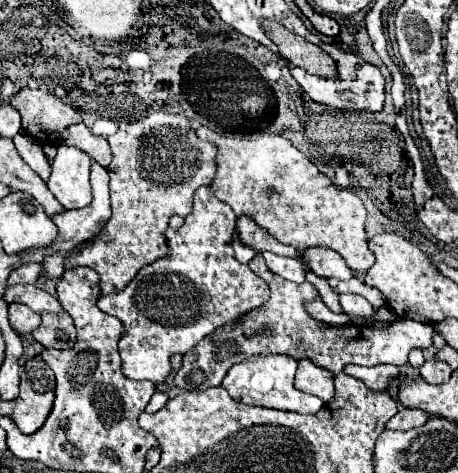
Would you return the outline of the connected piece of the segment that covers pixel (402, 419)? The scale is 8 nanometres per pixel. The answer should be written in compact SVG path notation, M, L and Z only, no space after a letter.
M400 409L388 423L386 429L398 429L398 431L408 431L424 425L428 421L426 413L420 413L420 409Z

